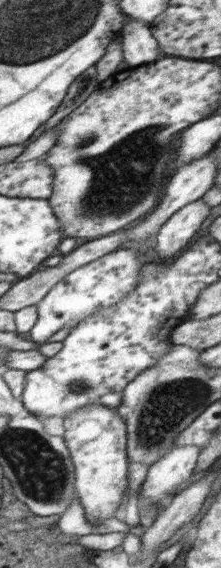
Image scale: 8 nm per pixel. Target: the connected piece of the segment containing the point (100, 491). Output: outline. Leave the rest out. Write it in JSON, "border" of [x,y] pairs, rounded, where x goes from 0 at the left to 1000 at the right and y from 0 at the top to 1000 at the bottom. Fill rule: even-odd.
{"border":[[[421,710],[416,713],[385,713],[362,720],[339,720],[335,727],[321,727],[308,734],[290,736],[285,748],[294,752],[290,769],[294,780],[303,783],[308,794],[321,801],[321,810],[330,812],[339,822],[339,859],[348,861],[348,875],[357,877],[357,884],[371,887],[371,893],[385,896],[389,914],[421,924],[430,930],[430,938],[443,938],[434,930],[457,924],[457,921],[498,910],[516,910],[525,903],[525,896],[543,889],[552,882],[552,875],[561,875],[561,868],[570,868],[570,861],[584,857],[579,854],[579,806],[575,806],[575,748],[566,741],[548,734],[548,731],[529,725],[525,720],[498,718],[489,715],[457,713],[452,710]]]}

